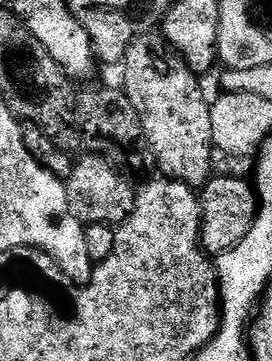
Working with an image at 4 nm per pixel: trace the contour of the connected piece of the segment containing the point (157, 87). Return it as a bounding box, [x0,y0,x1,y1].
[122,33,213,188]

